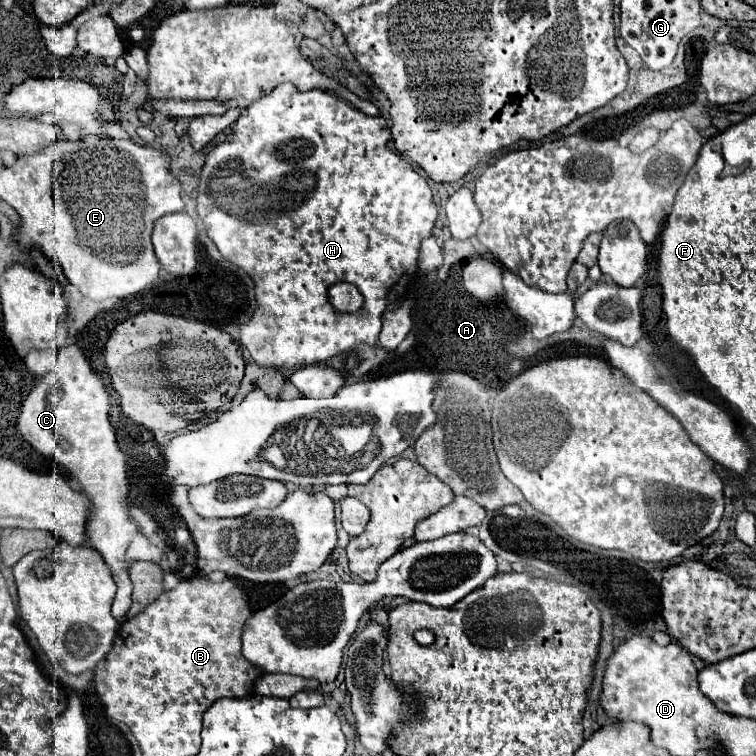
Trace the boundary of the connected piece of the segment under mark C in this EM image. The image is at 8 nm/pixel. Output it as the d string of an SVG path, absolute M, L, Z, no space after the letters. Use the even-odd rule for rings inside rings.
M76 343L58 351L54 373L42 377L42 381L26 397L22 413L18 417L18 431L36 451L66 467L80 483L80 491L92 499L94 507L86 527L88 545L92 545L104 557L106 565L112 571L112 579L118 585L112 615L118 623L124 623L126 611L132 603L132 581L128 577L130 563L162 559L164 551L150 545L150 541L136 529L136 525L128 517L126 457L118 449L116 435L108 421L110 395L106 393L102 379L92 371L82 349Z

